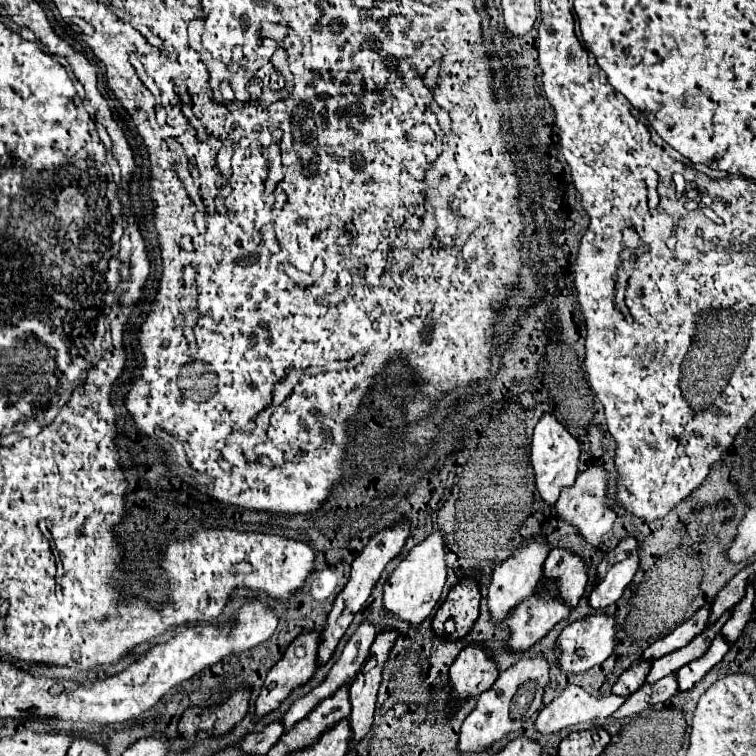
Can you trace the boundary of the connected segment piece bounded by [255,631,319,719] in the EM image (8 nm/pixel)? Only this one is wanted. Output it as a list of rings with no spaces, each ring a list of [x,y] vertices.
[[[309,631],[309,633],[303,633],[299,635],[287,649],[287,653],[283,655],[283,659],[269,671],[263,687],[261,687],[261,693],[255,701],[255,717],[257,719],[263,719],[265,715],[269,715],[271,711],[279,709],[279,705],[291,695],[293,689],[297,687],[303,687],[305,683],[309,683],[309,679],[313,677],[317,665],[315,665],[315,659],[317,659],[317,647],[319,647],[319,631]]]

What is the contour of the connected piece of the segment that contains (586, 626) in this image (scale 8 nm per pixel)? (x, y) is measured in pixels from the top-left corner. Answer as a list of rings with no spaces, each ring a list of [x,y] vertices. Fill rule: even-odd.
[[[591,613],[589,617],[567,625],[555,641],[555,649],[559,651],[559,659],[557,659],[559,669],[565,675],[569,675],[569,673],[585,673],[585,671],[601,665],[613,653],[615,633],[617,633],[615,619],[609,617],[609,615]]]

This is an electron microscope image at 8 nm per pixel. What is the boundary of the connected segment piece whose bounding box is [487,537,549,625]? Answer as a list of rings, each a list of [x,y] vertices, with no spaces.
[[[535,537],[533,543],[527,543],[523,545],[521,549],[515,549],[513,551],[513,557],[499,563],[495,569],[493,569],[493,579],[491,579],[491,585],[489,585],[489,603],[487,603],[487,609],[489,609],[489,615],[491,615],[491,621],[493,625],[499,625],[503,619],[507,619],[511,615],[511,611],[525,599],[529,597],[529,593],[533,593],[533,589],[537,587],[541,575],[543,575],[543,563],[545,563],[545,557],[549,555],[549,547],[547,547],[547,541],[545,537]]]

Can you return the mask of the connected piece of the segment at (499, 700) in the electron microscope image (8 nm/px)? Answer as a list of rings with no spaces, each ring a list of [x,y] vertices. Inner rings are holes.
[[[523,657],[519,663],[515,663],[513,667],[509,667],[507,671],[499,673],[497,681],[493,683],[493,687],[485,693],[479,695],[477,699],[477,707],[473,709],[473,713],[463,721],[461,725],[461,731],[459,731],[459,743],[457,743],[457,749],[461,753],[479,753],[479,751],[485,751],[487,747],[491,747],[495,741],[501,741],[503,737],[507,737],[509,733],[513,731],[519,731],[521,729],[521,721],[513,721],[509,717],[509,707],[511,707],[511,699],[513,695],[517,693],[517,689],[523,685],[523,683],[537,683],[537,699],[533,701],[531,705],[531,713],[529,717],[539,709],[541,705],[541,693],[543,693],[543,687],[549,683],[549,663],[543,659],[543,657]]]

